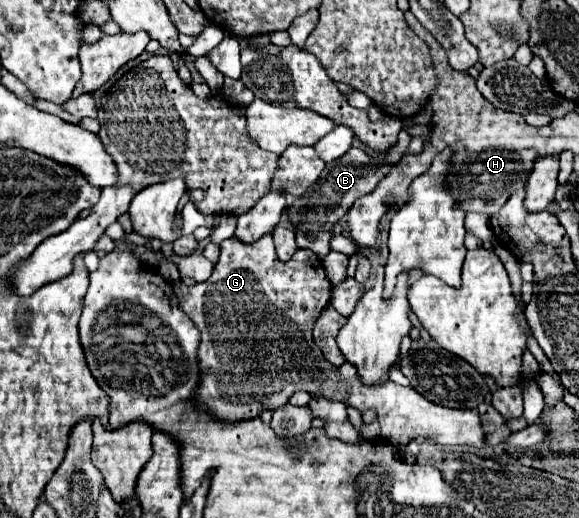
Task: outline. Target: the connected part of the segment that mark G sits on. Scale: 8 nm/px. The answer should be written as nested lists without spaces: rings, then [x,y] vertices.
[[[265,235],[255,243],[243,243],[237,237],[225,239],[221,243],[221,255],[215,265],[213,275],[205,283],[193,287],[179,285],[175,287],[179,307],[189,315],[189,319],[201,331],[201,345],[197,349],[199,363],[199,385],[191,403],[199,409],[205,409],[213,419],[221,423],[241,423],[253,417],[259,417],[263,411],[275,411],[289,403],[295,391],[307,391],[313,397],[325,397],[329,401],[341,401],[349,407],[355,407],[359,413],[373,409],[381,425],[381,437],[389,441],[399,451],[407,447],[409,441],[423,437],[439,445],[473,445],[483,447],[483,429],[477,411],[467,409],[449,409],[427,401],[413,387],[403,387],[391,379],[365,385],[359,377],[357,367],[345,363],[335,367],[325,361],[323,353],[313,341],[313,323],[331,299],[331,283],[323,271],[323,265],[315,253],[309,249],[297,249],[291,261],[281,261],[273,247],[273,237]]]

